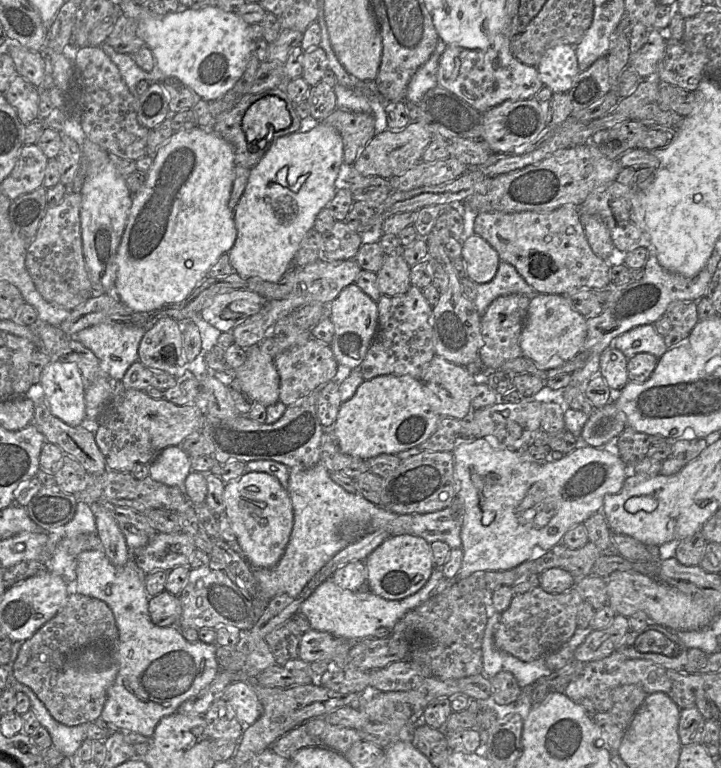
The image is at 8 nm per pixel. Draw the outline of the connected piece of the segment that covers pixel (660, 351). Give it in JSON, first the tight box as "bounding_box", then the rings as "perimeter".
{"bounding_box":[610,324,668,360],"perimeter":[[[653,324],[637,326],[622,333],[610,346],[620,350],[628,360],[638,353],[650,353],[659,359],[668,350],[664,337]]]}

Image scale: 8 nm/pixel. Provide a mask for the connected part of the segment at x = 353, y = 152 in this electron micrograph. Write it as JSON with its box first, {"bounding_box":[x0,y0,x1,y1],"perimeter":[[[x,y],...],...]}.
{"bounding_box":[320,108,377,166],"perimeter":[[[337,108],[320,122],[334,127],[340,133],[346,166],[354,164],[361,151],[377,133],[374,117],[363,112]]]}

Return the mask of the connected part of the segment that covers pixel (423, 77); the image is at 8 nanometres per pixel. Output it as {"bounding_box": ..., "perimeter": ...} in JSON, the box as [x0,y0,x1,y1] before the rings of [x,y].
{"bounding_box":[405,39,447,104],"perimeter":[[[439,39],[436,49],[430,58],[418,68],[412,77],[406,91],[405,101],[417,104],[428,90],[438,85],[437,71],[439,60],[446,46],[447,44]]]}

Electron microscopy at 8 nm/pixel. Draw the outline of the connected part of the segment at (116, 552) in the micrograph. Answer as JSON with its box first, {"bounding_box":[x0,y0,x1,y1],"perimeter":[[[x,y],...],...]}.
{"bounding_box":[90,504,131,567],"perimeter":[[[90,504],[95,516],[97,535],[101,549],[116,567],[124,566],[131,558],[126,539],[114,519],[109,507],[115,505]]]}

